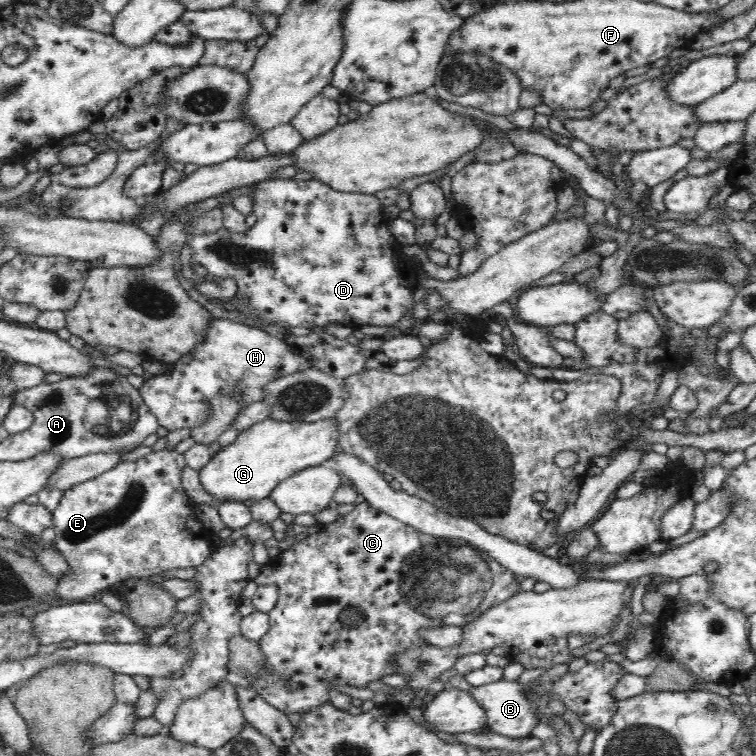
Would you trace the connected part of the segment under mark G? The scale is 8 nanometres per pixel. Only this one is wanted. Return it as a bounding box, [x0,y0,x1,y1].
[200,419,340,504]

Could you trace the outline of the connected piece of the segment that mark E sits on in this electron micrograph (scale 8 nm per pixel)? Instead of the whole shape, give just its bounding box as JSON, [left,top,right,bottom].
[44,448,215,604]

